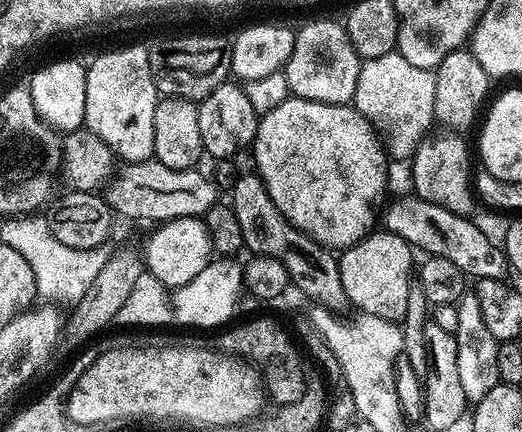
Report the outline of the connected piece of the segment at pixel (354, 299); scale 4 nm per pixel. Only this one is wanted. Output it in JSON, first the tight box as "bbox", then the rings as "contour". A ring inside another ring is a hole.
{"bbox":[338,229,416,324],"contour":[[[375,229],[356,245],[345,248],[338,259],[338,268],[347,300],[353,306],[355,303],[359,312],[401,324],[408,310],[408,291],[416,271],[413,253],[411,243],[385,229]]]}

